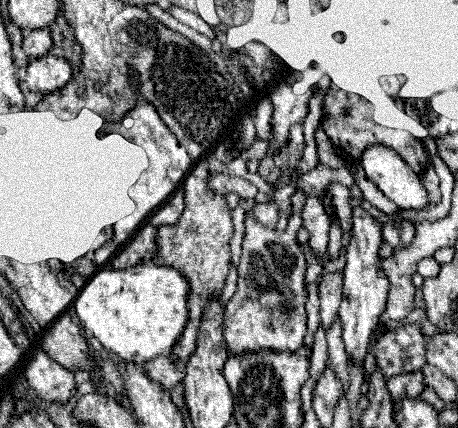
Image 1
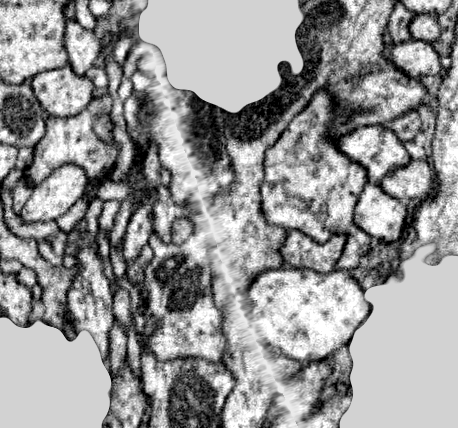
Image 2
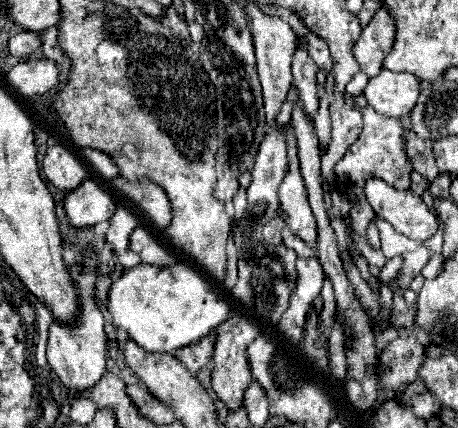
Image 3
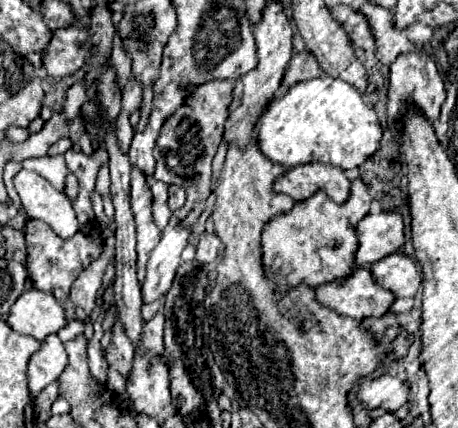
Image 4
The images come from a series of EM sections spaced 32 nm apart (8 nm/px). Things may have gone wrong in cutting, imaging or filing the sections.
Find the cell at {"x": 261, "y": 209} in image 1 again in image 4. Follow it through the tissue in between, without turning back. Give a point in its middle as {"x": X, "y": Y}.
{"x": 177, "y": 197}

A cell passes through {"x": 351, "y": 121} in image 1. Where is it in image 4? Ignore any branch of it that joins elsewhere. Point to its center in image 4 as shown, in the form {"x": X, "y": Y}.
{"x": 55, "y": 262}

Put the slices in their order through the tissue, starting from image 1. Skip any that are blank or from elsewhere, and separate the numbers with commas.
1, 2, 4, 3

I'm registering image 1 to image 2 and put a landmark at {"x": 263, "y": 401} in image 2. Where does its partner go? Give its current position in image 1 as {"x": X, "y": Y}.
{"x": 192, "y": 390}

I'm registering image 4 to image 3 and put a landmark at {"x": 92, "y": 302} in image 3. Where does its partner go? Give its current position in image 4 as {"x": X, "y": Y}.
{"x": 393, "y": 139}

